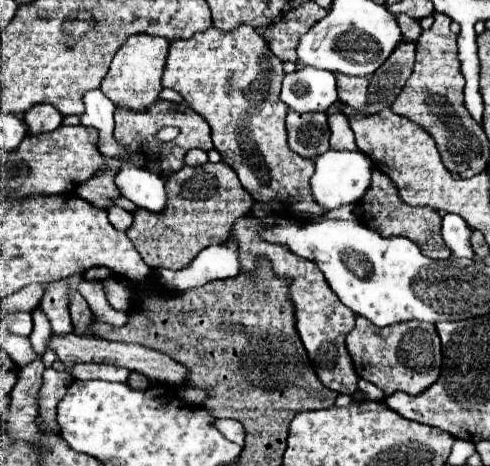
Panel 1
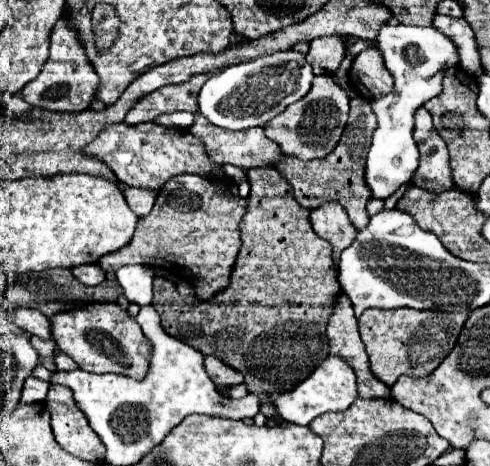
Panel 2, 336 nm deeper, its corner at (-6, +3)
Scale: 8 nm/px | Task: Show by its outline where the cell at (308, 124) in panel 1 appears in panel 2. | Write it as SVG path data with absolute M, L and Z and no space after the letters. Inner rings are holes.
M316 75L312 89L308 95L304 95L300 101L292 103L284 113L276 115L266 127L266 135L276 141L286 155L300 157L304 161L316 159L316 157L326 157L338 143L346 121L348 121L348 107L350 107L350 97L346 89L336 85L330 75Z

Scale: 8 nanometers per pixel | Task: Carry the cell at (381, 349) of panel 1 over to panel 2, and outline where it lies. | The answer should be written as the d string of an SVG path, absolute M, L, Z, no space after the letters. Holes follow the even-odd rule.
M366 309L358 319L358 327L374 377L392 387L400 375L412 375L412 377L430 375L454 347L466 317L468 313L442 313L442 311L416 311L416 309L394 309L394 311Z

